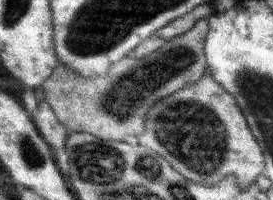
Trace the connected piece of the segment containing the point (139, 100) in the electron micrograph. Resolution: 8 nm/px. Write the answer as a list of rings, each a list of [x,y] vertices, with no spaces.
[[[207,17],[202,18],[193,25],[191,30],[170,41],[165,41],[165,45],[152,54],[145,55],[144,58],[123,57],[119,62],[110,65],[105,74],[96,76],[96,78],[81,76],[76,70],[59,63],[53,69],[53,74],[43,84],[40,84],[44,100],[49,103],[58,121],[69,132],[89,133],[97,138],[105,138],[105,140],[127,142],[127,138],[139,136],[145,130],[145,114],[157,100],[173,95],[190,82],[197,82],[206,73],[205,40],[208,30],[208,19]]]

